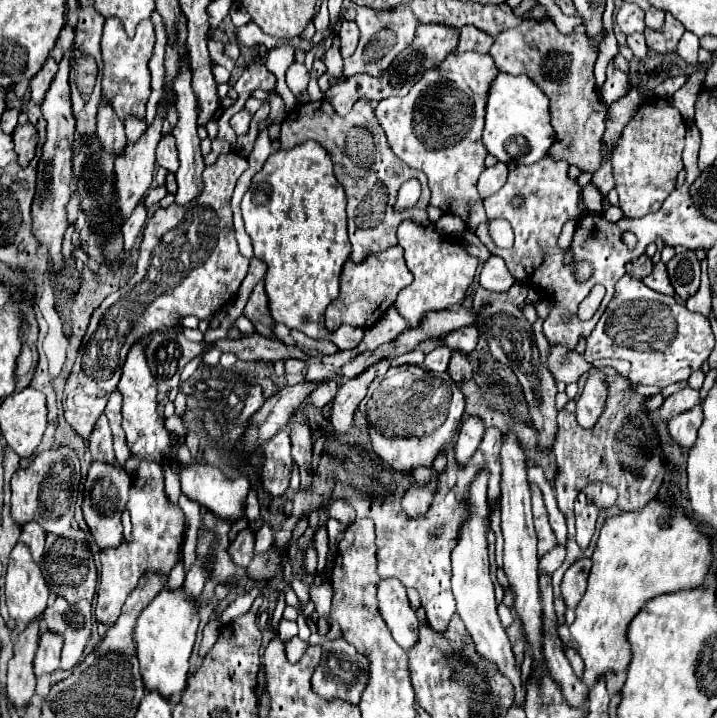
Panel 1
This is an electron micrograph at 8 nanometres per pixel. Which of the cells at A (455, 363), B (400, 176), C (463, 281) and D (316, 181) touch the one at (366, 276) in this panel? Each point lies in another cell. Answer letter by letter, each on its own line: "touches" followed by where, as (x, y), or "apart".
A: apart
B: touches (370, 252)
C: touches (407, 268)
D: touches (336, 296)

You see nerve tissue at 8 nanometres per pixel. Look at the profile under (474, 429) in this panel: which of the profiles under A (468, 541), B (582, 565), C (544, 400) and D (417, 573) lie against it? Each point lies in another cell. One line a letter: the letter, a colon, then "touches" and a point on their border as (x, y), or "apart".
A: apart
B: apart
C: apart
D: touches (474, 452)

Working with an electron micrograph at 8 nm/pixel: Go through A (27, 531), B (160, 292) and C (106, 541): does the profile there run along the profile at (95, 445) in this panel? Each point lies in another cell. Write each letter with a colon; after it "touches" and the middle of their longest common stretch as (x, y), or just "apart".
A: apart
B: touches (94, 426)
C: touches (102, 462)

